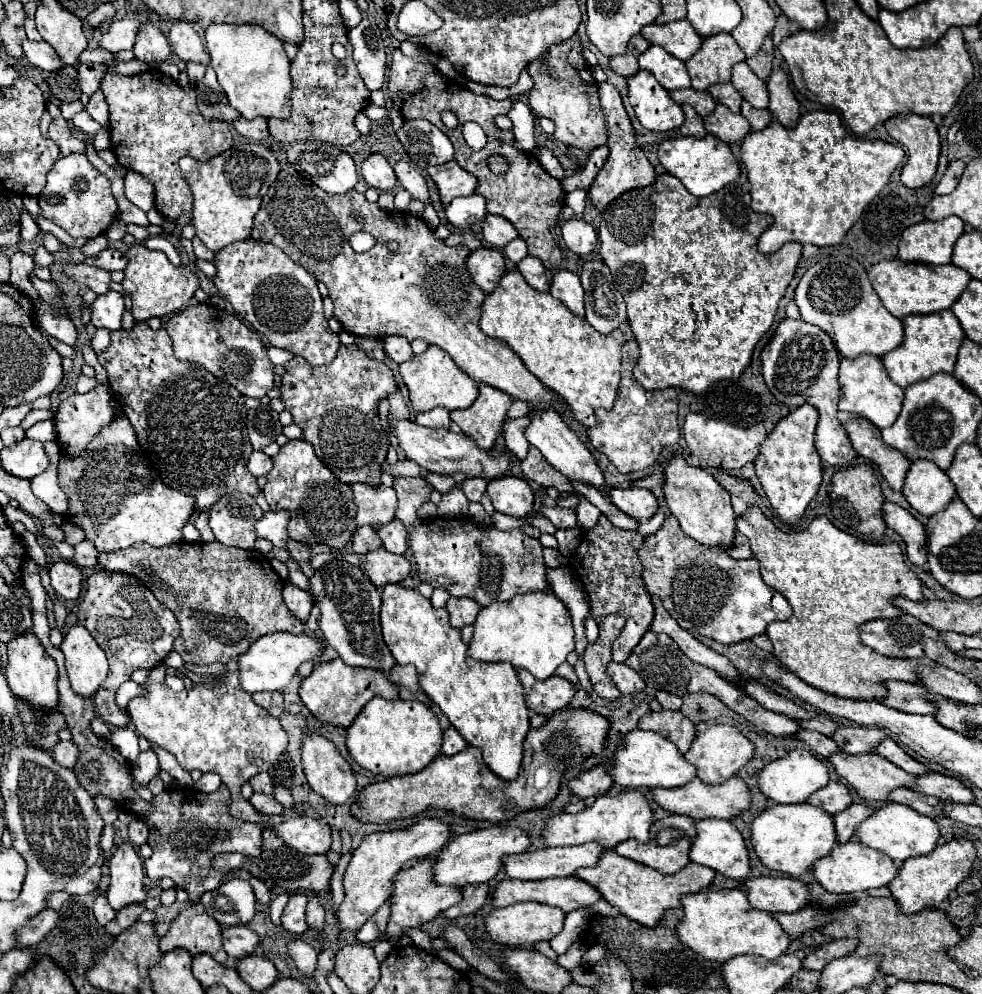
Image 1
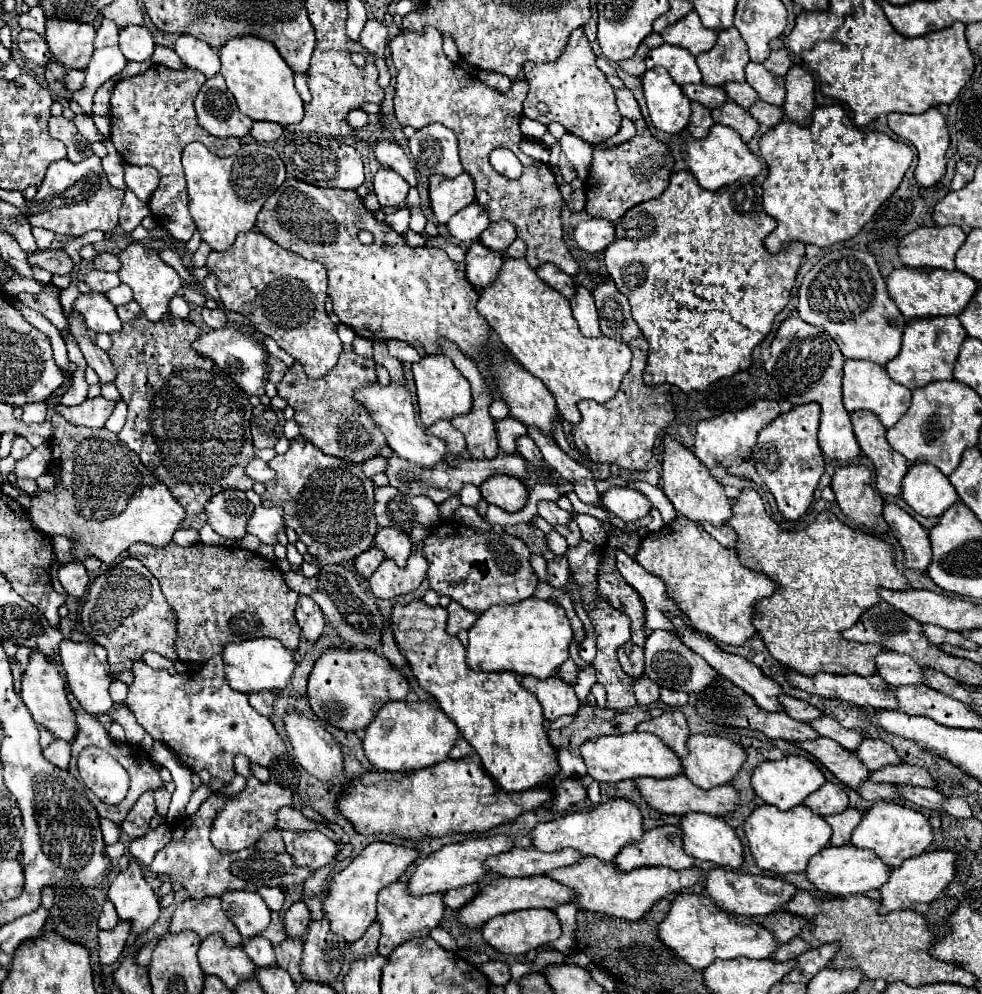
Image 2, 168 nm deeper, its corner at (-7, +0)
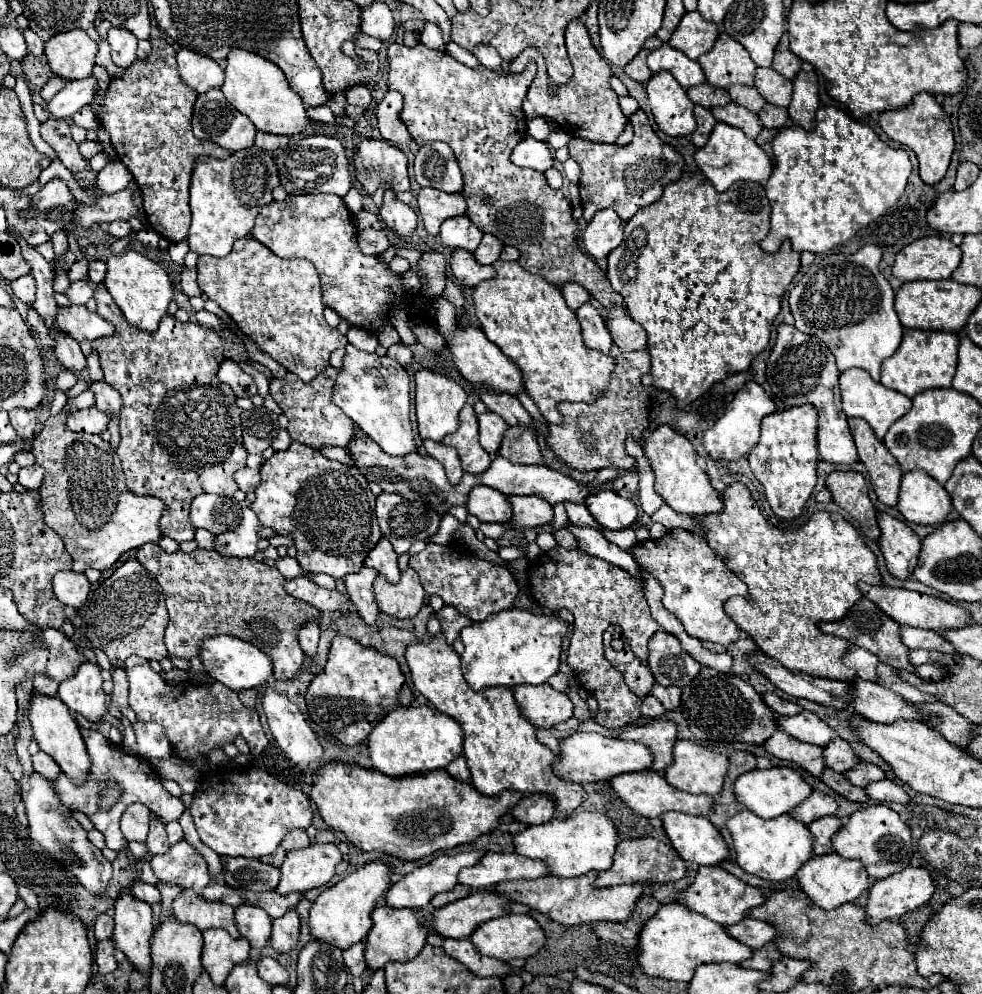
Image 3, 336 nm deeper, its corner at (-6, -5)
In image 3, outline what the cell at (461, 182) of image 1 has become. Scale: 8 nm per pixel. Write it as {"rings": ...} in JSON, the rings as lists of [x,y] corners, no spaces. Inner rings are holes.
{"rings":[[[422,188],[418,194],[418,210],[426,230],[436,236],[444,220],[466,214],[466,200],[462,194],[448,194],[436,188]]]}

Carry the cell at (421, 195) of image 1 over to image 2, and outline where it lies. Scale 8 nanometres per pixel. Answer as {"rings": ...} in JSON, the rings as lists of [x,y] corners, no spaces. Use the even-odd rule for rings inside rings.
{"rings":[[[377,141],[373,145],[375,159],[381,167],[391,167],[395,173],[399,173],[411,187],[417,186],[416,170],[405,151],[391,141]]]}

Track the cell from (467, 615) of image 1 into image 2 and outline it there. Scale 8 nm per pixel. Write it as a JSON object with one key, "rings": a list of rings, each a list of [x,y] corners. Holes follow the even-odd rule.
{"rings":[[[451,601],[451,603],[447,605],[447,613],[449,613],[447,633],[453,635],[453,637],[455,637],[461,629],[469,629],[469,627],[477,621],[477,617],[479,617],[479,613],[471,613],[471,611],[463,609],[463,605],[459,605],[459,603],[455,603],[455,601]]]}

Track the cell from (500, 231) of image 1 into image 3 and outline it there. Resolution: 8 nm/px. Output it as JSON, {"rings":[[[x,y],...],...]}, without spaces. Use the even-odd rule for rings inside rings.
{"rings":[[[484,234],[482,238],[482,244],[478,246],[478,250],[474,252],[474,258],[480,262],[480,264],[494,264],[498,258],[500,258],[500,252],[502,252],[502,242],[492,236],[492,234]]]}

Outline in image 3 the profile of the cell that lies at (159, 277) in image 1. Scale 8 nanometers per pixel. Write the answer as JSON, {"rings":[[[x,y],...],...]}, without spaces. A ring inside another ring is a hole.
{"rings":[[[136,250],[112,254],[106,260],[106,266],[108,270],[106,270],[104,284],[108,292],[112,294],[114,302],[118,304],[118,308],[122,310],[122,314],[126,316],[126,320],[140,330],[154,332],[160,324],[160,318],[166,314],[168,304],[174,298],[174,286],[172,286],[172,278],[168,276],[168,272],[158,262],[146,258],[144,254]]]}

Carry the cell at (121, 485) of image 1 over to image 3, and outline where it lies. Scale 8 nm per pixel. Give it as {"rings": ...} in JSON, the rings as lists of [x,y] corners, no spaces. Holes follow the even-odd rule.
{"rings":[[[64,412],[46,420],[40,436],[34,438],[32,452],[36,462],[46,468],[42,488],[38,490],[44,522],[62,536],[74,560],[72,570],[106,570],[124,552],[148,542],[158,544],[162,538],[158,520],[166,512],[166,504],[154,496],[130,492],[122,476],[122,464],[110,442],[98,434],[70,432],[62,424],[62,418],[66,418]]]}

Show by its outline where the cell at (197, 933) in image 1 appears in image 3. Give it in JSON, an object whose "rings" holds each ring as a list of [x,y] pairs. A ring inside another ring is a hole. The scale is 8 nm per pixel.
{"rings":[[[184,890],[174,900],[174,918],[184,924],[196,926],[200,932],[208,928],[224,928],[232,938],[238,938],[234,926],[234,908],[224,902],[206,902],[192,890]]]}

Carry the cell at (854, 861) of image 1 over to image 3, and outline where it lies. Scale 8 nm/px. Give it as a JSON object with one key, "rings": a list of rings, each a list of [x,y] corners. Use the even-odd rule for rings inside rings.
{"rings":[[[836,852],[824,854],[824,856],[812,856],[804,868],[798,870],[796,880],[800,882],[800,888],[806,892],[806,896],[818,904],[822,910],[832,910],[840,904],[854,902],[862,892],[866,892],[872,884],[870,876],[866,876],[866,868],[862,868],[862,862],[848,860],[838,856]]]}

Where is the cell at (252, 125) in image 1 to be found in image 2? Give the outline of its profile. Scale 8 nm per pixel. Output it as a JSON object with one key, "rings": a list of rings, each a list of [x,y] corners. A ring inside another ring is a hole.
{"rings":[[[255,121],[251,129],[251,137],[261,143],[271,143],[283,135],[283,127],[277,123],[267,123],[267,121]]]}

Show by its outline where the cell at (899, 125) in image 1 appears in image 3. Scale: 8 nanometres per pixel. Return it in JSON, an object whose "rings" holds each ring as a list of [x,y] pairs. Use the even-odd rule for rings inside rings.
{"rings":[[[918,94],[912,102],[912,106],[904,110],[888,110],[880,114],[880,128],[886,132],[888,138],[900,142],[902,146],[908,146],[914,150],[918,162],[920,162],[920,178],[924,184],[938,184],[948,166],[954,152],[954,134],[950,126],[950,118],[944,114],[940,104],[934,100],[934,96]]]}

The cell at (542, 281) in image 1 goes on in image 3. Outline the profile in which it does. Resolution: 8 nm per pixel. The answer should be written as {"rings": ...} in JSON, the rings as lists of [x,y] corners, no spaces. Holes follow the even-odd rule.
{"rings":[[[574,282],[562,284],[562,286],[560,286],[560,292],[562,292],[566,304],[568,304],[572,310],[580,308],[584,302],[590,300],[590,294],[588,294],[580,284],[574,284]]]}

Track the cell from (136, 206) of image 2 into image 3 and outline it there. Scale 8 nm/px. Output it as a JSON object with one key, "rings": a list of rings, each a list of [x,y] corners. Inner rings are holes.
{"rings":[[[116,220],[108,226],[108,232],[114,236],[114,238],[124,238],[128,234],[132,234],[132,226],[126,222],[126,220]]]}

